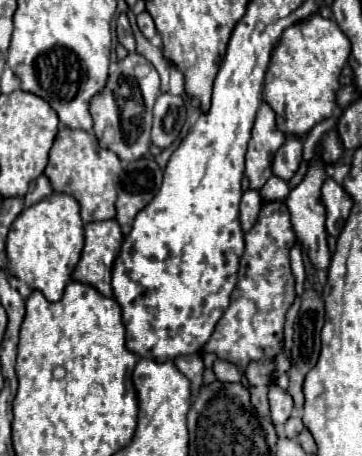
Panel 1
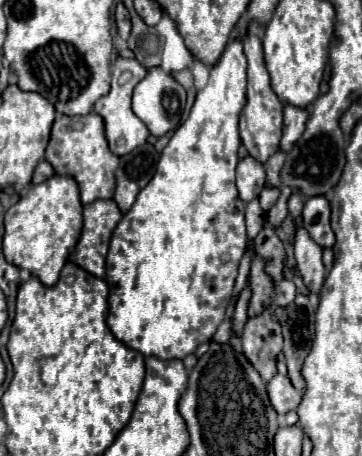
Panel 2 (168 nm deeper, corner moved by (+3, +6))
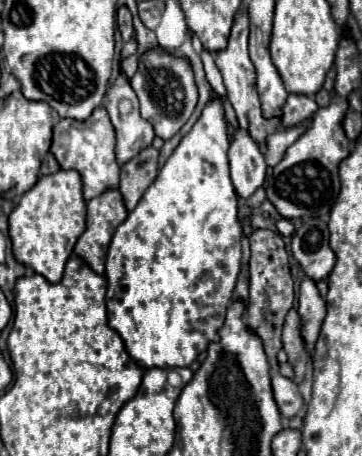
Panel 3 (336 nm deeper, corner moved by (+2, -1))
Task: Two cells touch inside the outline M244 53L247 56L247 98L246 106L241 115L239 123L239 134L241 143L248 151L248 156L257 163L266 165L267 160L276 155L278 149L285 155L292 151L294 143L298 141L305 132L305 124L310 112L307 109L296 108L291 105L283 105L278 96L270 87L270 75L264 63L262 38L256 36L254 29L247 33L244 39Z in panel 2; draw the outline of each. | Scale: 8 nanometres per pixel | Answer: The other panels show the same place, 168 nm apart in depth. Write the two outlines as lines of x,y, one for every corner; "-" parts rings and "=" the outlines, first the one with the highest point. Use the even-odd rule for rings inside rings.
254,29
247,33
244,39
244,53
247,56
247,98
246,106
241,115
239,123
239,134
241,143
248,151
248,156
256,160
257,163
266,165
279,149
280,139
283,135
283,110
284,105
270,87
270,75
264,63
262,38
260,34
256,36
=
284,105
283,110
283,135
280,139
279,149
285,155
292,151
294,143
298,141
305,132
305,124
310,112
307,109

